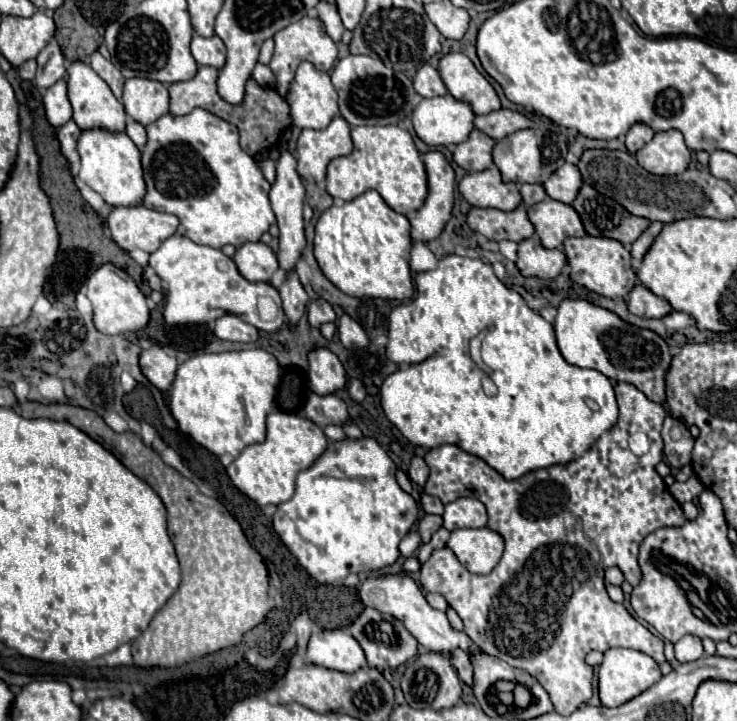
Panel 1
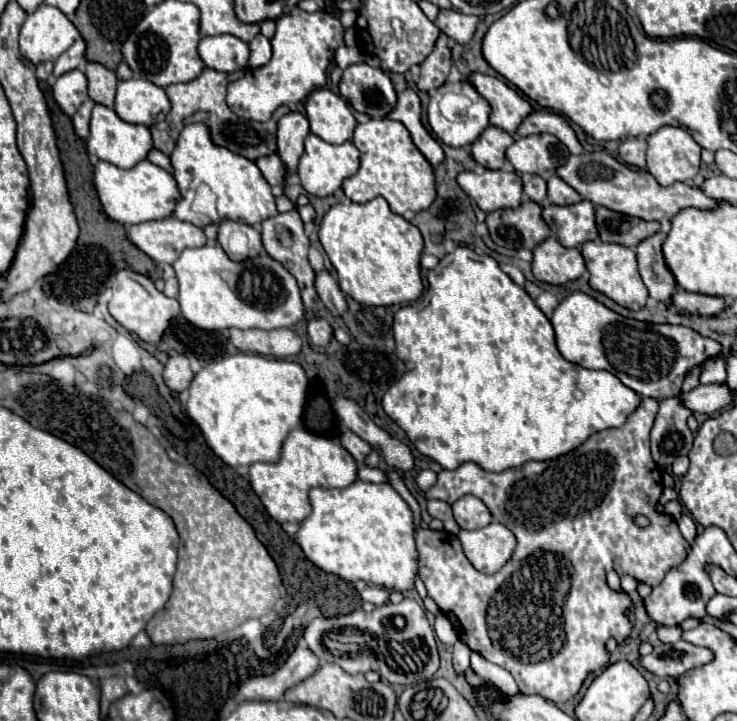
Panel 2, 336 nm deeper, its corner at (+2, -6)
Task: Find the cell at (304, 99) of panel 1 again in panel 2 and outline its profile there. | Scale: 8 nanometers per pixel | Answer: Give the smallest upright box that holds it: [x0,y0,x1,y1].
[306,89,356,143]

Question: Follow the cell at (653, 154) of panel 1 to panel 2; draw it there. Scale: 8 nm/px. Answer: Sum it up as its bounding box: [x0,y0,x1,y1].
[646,125,700,185]

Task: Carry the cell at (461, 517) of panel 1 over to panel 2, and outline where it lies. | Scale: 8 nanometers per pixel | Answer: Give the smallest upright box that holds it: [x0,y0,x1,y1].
[454,495,492,529]

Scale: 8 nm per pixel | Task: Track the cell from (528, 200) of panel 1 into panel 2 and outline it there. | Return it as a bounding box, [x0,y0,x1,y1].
[524,175,547,203]

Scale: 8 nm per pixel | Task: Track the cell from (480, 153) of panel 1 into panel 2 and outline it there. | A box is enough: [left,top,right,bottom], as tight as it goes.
[472,125,514,169]

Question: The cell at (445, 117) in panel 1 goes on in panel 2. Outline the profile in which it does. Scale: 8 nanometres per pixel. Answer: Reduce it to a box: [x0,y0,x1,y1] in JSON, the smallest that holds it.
[428,79,490,147]

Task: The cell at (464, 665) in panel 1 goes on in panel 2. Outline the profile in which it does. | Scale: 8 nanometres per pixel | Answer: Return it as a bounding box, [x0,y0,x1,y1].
[452,641,470,675]

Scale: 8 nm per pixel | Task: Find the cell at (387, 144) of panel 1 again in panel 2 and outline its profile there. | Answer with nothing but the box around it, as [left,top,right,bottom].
[342,119,436,215]

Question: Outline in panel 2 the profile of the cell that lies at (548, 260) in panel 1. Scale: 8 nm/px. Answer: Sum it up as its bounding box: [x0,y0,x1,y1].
[532,237,586,285]

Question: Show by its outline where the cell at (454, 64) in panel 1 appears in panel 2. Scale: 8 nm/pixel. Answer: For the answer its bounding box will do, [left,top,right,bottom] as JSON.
[468,73,534,133]

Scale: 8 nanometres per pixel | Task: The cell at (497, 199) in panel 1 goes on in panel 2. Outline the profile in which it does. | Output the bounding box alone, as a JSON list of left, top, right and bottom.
[458,169,523,213]

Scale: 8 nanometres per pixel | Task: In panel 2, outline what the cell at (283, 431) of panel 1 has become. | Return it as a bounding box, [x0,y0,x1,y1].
[250,426,358,523]

